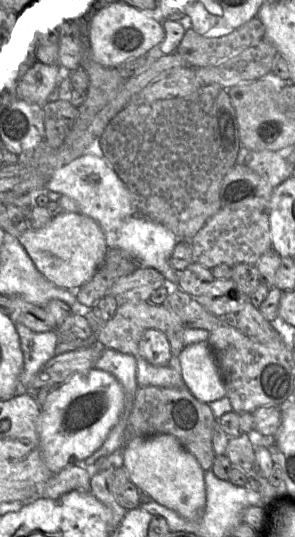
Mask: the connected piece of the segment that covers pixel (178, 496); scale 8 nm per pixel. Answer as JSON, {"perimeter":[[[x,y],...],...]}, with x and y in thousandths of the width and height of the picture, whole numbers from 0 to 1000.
{"perimeter":[[[563,808],[458,814],[424,825],[414,847],[417,870],[478,916],[634,968],[685,963],[698,940],[695,877],[597,814]]]}

